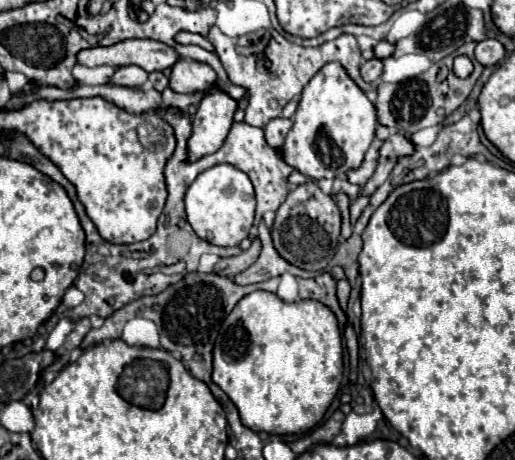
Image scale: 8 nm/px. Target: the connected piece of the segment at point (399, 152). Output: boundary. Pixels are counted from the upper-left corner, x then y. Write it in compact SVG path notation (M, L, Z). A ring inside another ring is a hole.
M390 134L390 136L384 140L384 144L380 146L380 156L382 156L382 158L398 160L398 158L402 158L402 156L412 154L412 150L414 150L414 146L412 146L412 142L408 142L406 136L402 136L402 134Z

